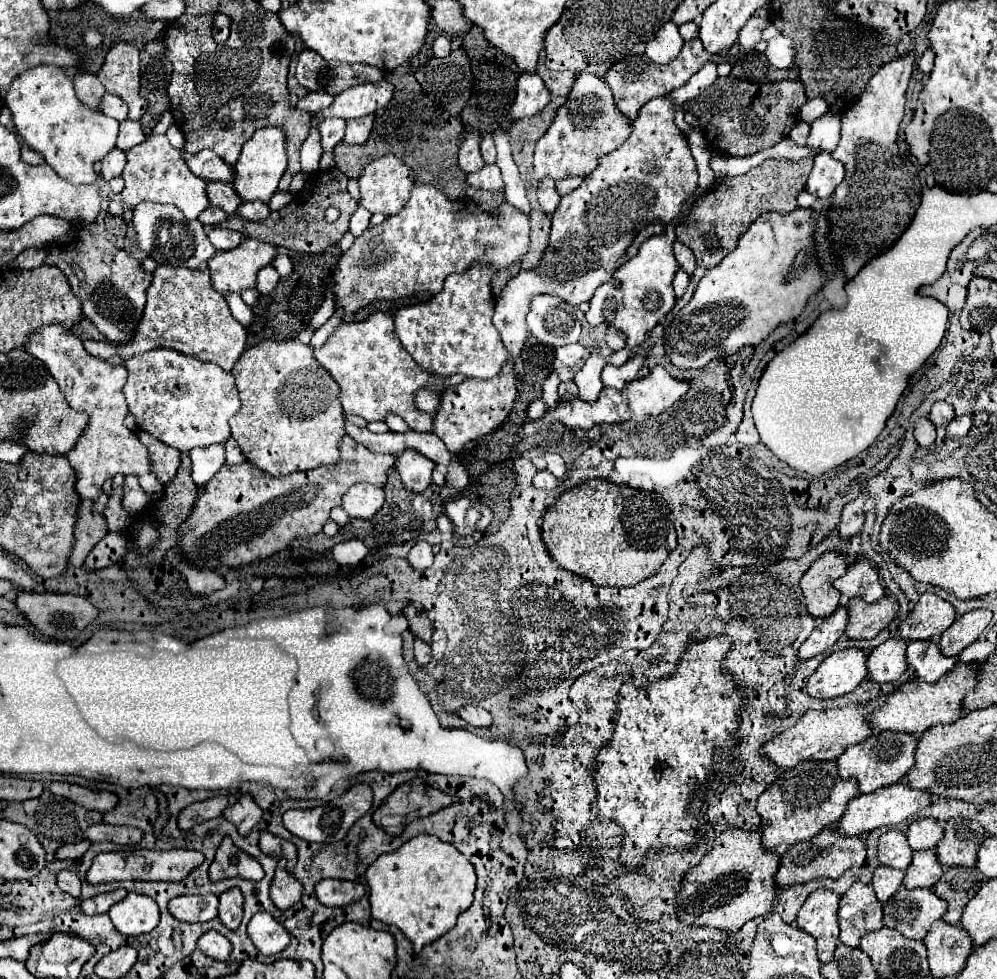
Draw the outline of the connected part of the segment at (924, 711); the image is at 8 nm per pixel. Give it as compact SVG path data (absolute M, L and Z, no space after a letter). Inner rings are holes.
M957 661L955 669L943 675L937 683L927 683L921 679L903 683L893 695L887 697L887 701L881 707L871 711L869 715L871 727L879 731L907 731L907 733L915 733L917 737L921 737L925 729L937 723L957 721L965 713L965 707L963 707L965 695L969 693L969 689L977 687L979 669L981 669L979 661L971 661L971 663Z

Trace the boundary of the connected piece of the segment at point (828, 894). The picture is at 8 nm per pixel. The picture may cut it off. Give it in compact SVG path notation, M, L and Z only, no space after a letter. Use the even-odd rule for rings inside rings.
M817 889L807 897L797 913L797 927L815 937L821 963L829 963L833 959L833 951L839 943L839 899L841 897L829 889Z

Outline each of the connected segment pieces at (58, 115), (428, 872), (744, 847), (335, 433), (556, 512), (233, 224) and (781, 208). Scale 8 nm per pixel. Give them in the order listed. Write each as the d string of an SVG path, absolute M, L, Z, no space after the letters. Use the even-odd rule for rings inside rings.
M41 65L13 79L5 105L13 113L13 123L23 141L41 153L55 173L69 183L95 183L95 161L101 161L117 139L119 121L83 105L73 91L73 81L55 65Z
M417 835L399 847L393 853L383 853L365 873L369 885L369 903L371 915L377 921L387 925L395 925L411 943L415 953L423 949L423 945L439 939L449 929L453 929L459 913L463 913L473 903L475 891L475 869L473 865L449 843L441 843L439 837L433 835Z
M727 829L715 839L713 849L685 875L677 895L677 917L683 925L711 925L725 931L741 929L749 919L767 915L779 903L773 873L781 855L761 845L761 831Z
M265 339L249 347L239 357L231 375L237 379L239 397L243 403L239 413L235 413L229 421L231 435L249 463L275 477L283 477L321 465L333 465L339 459L339 441L345 437L345 415L339 403L341 389L337 389L337 381L329 377L329 371L317 365L311 345L297 339Z
M589 479L569 491L565 491L553 507L547 509L543 515L541 531L545 527L545 545L551 555L551 559L581 577L587 577L595 585L611 585L611 587L633 587L637 581L647 579L659 571L659 567L665 563L671 549L677 545L675 527L669 519L671 509L667 503L651 493L633 489L629 485L617 485L607 479Z
M333 169L329 173L317 171L313 175L307 175L305 189L301 189L301 193L295 193L293 201L285 209L271 211L265 221L253 223L253 221L245 221L241 217L229 217L223 223L223 227L241 231L245 237L253 237L253 239L259 239L259 241L265 241L265 243L271 243L277 247L293 249L299 253L321 253L327 247L337 245L341 241L341 237L349 229L349 217L353 215L355 209L357 209L357 201L347 193L347 177L337 169ZM329 207L337 207L341 213L335 223L325 221L325 209L329 209Z
M813 157L799 161L767 159L763 165L737 177L719 177L693 205L687 221L681 223L675 233L677 241L687 245L701 267L715 267L725 255L729 255L739 237L763 211L789 213L797 207L797 195L805 189L805 181L813 169Z

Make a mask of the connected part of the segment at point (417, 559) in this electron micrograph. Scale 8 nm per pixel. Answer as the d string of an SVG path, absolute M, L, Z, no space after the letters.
M417 541L415 547L409 551L407 559L409 559L409 563L411 563L415 569L427 569L427 567L433 563L431 545L429 545L427 541Z

